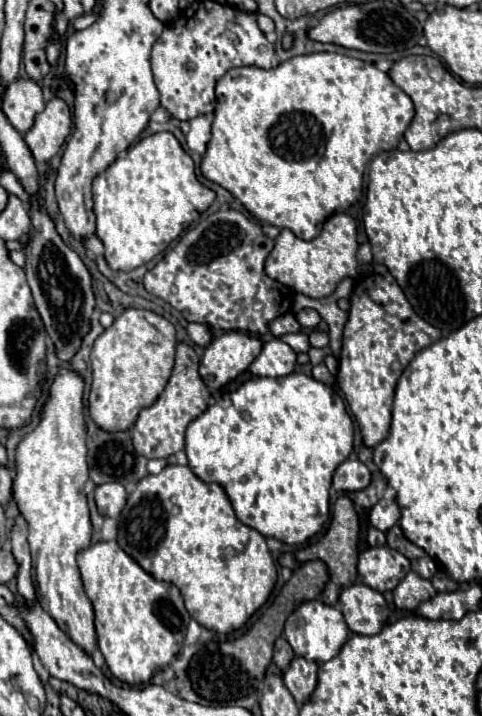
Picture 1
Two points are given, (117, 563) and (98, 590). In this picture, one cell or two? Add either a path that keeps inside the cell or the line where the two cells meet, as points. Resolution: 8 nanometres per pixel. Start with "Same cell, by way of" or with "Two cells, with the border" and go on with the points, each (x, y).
Same cell, by way of (113, 583)

